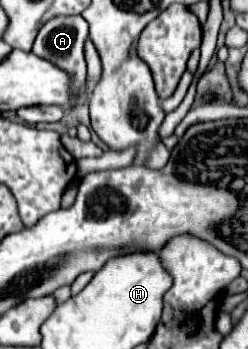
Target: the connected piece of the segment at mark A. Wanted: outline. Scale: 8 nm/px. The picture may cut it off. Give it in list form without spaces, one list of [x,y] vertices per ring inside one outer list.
[[[53,16],[39,30],[33,54],[51,60],[63,70],[71,70],[73,78],[85,78],[85,40],[89,26],[83,16]]]

